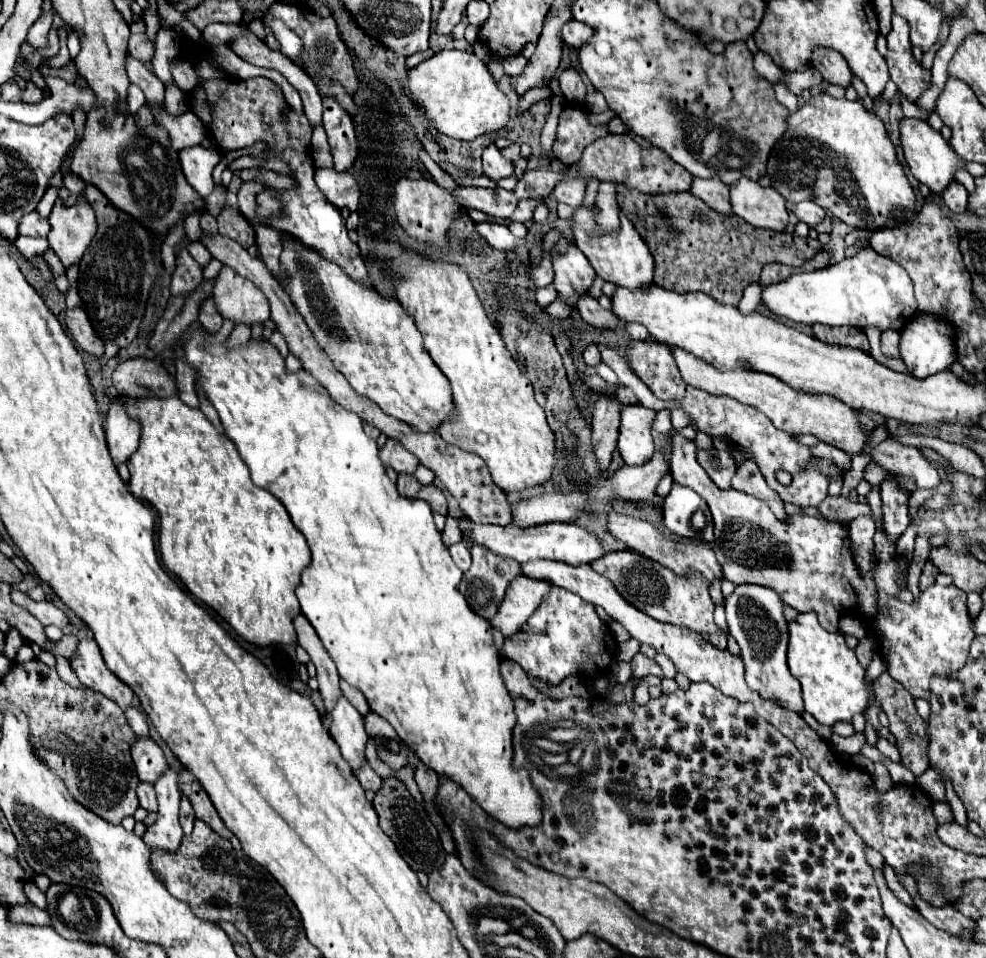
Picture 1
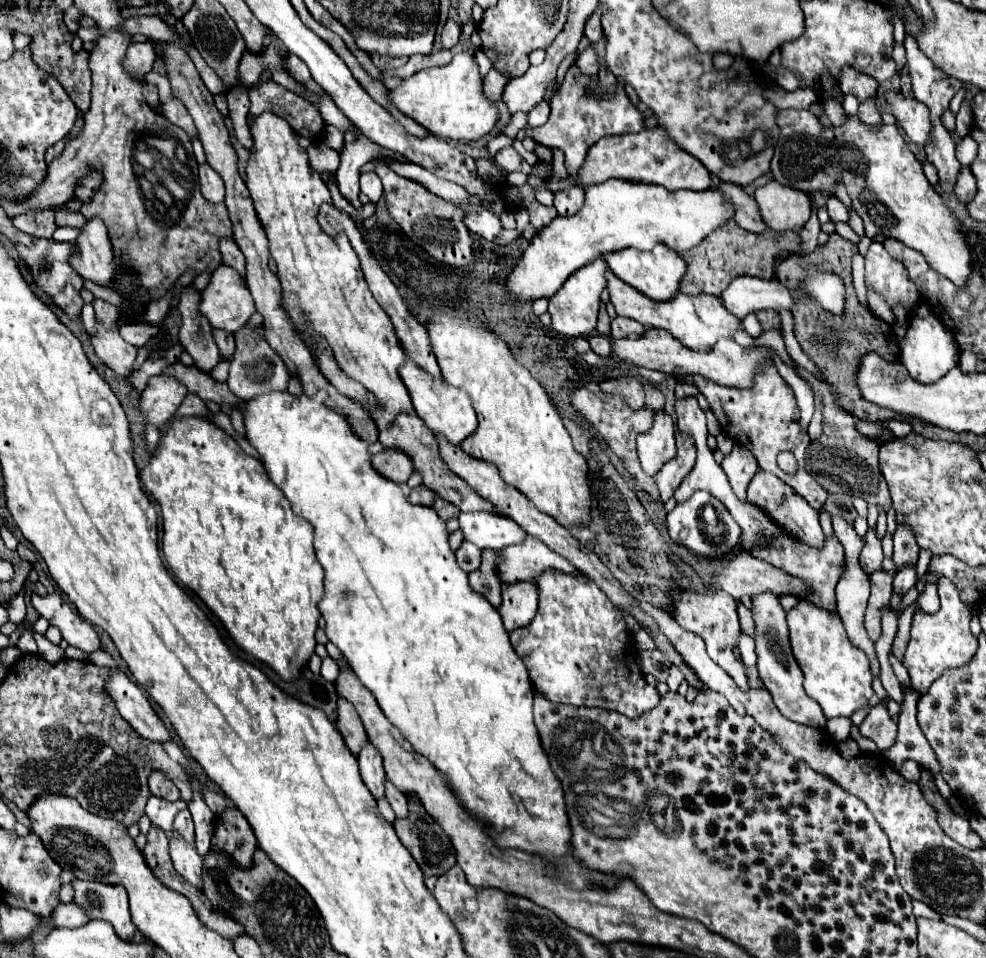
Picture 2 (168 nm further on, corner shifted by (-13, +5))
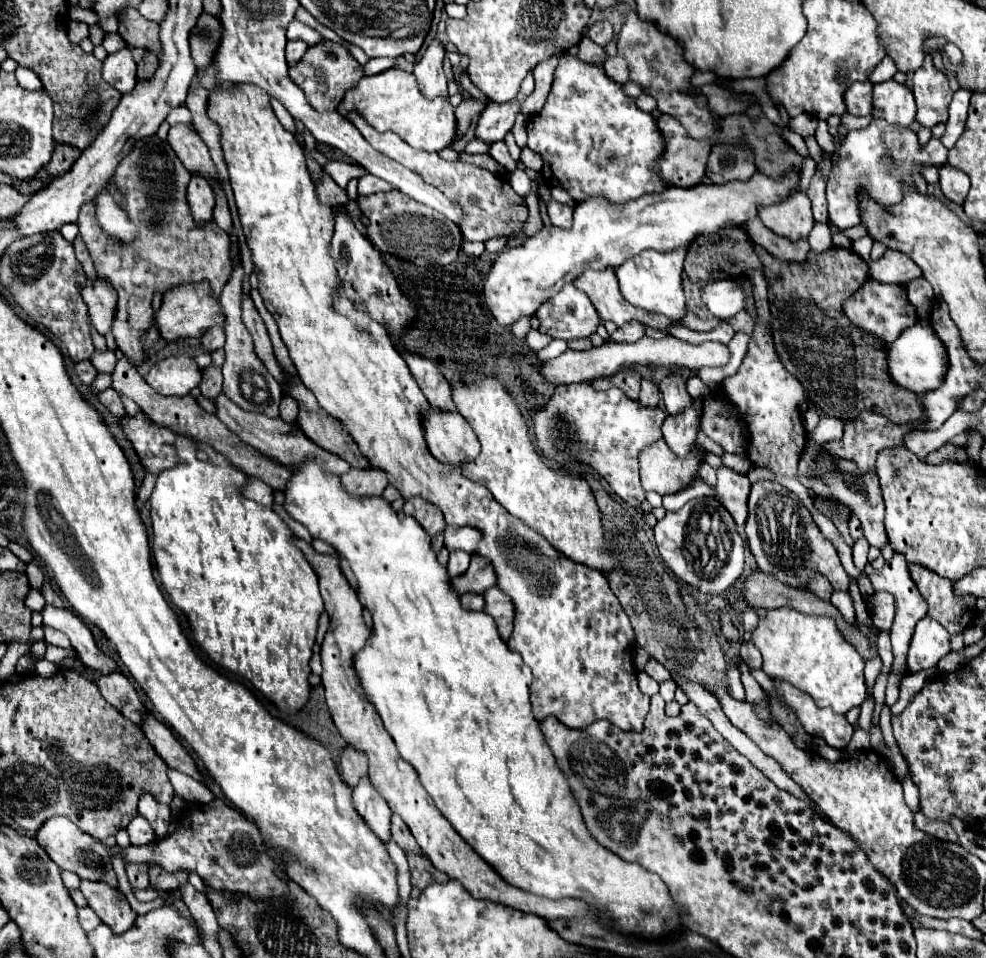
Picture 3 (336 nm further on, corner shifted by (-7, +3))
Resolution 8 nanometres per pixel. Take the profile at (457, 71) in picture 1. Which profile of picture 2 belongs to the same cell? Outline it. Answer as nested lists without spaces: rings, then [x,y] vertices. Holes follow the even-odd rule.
[[[460,52],[446,66],[434,66],[406,78],[394,90],[388,90],[388,100],[404,116],[418,122],[432,136],[450,140],[480,140],[496,124],[496,106],[482,92],[478,66],[468,52]]]

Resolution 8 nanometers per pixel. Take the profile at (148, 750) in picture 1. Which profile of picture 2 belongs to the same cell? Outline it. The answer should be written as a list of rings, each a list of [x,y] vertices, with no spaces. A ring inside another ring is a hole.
[[[152,772],[150,780],[148,780],[148,786],[150,786],[152,796],[160,796],[160,798],[170,800],[170,802],[176,802],[180,798],[178,788],[162,772]]]

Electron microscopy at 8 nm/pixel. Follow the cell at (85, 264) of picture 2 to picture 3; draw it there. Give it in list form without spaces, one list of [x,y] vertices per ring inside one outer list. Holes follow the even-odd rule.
[[[100,276],[94,280],[86,280],[86,284],[80,288],[80,294],[88,304],[88,314],[94,328],[104,336],[112,326],[116,310],[116,294],[110,282],[102,280]]]

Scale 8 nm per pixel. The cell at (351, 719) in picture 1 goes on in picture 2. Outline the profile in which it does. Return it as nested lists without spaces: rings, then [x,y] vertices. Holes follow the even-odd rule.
[[[366,744],[358,756],[358,764],[360,764],[360,774],[364,784],[368,786],[368,790],[372,792],[372,796],[376,800],[380,800],[384,796],[384,784],[386,784],[386,774],[382,768],[382,758],[378,754],[378,750],[372,744]]]

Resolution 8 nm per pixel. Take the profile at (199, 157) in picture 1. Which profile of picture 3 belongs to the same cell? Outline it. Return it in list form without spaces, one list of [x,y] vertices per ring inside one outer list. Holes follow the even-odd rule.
[[[192,176],[190,184],[188,184],[188,204],[190,204],[190,210],[198,222],[212,220],[214,192],[204,178]]]

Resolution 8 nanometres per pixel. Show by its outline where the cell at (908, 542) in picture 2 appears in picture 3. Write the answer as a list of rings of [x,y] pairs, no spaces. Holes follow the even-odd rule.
[[[894,554],[890,562],[886,562],[884,568],[874,570],[872,566],[866,566],[866,574],[874,586],[874,592],[890,592],[896,594],[896,618],[894,624],[890,628],[890,638],[892,638],[892,648],[894,648],[894,662],[892,662],[892,674],[902,680],[908,674],[908,666],[906,666],[906,654],[908,654],[908,646],[910,646],[910,638],[914,632],[914,626],[920,618],[924,618],[928,614],[928,602],[924,602],[922,594],[918,592],[914,580],[910,578],[908,572],[908,562],[904,558],[904,554]]]

